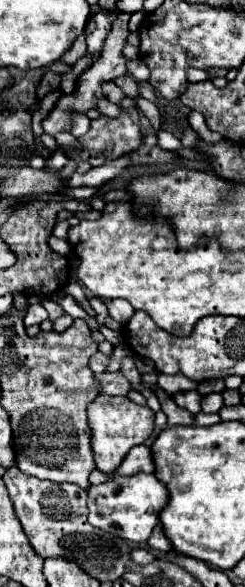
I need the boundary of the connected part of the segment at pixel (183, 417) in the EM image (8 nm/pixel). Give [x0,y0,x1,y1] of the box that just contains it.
[156,389,194,425]

